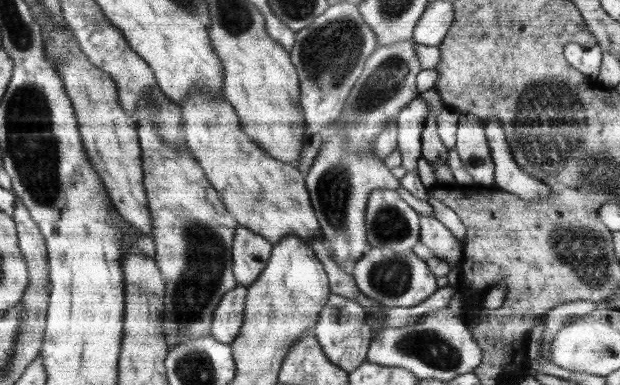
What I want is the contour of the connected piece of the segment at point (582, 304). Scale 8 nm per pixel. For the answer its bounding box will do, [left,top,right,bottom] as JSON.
[539,300,597,359]

